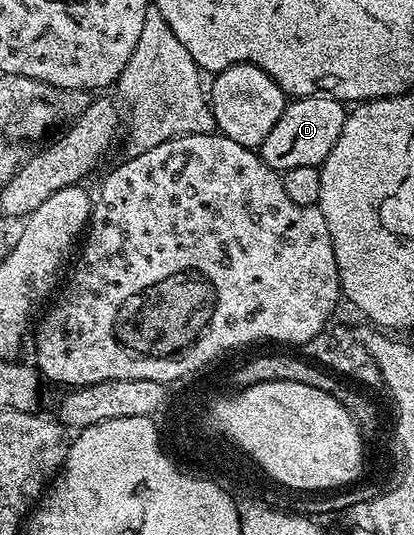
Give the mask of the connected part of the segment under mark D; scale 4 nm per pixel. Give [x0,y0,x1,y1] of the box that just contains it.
[257,93,348,173]

